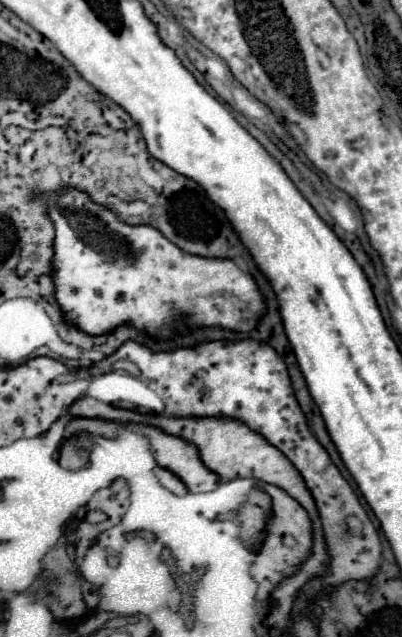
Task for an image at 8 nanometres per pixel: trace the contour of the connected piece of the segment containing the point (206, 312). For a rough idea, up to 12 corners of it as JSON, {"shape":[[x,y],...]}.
{"shape":[[51,193],[55,297],[89,335],[251,331],[231,259]]}

